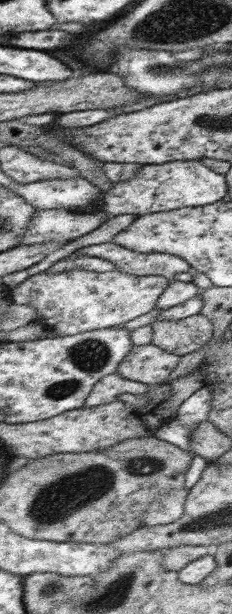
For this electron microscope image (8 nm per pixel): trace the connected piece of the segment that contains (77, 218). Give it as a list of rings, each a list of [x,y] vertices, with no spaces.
[[[66,209],[36,210],[34,216],[26,226],[26,232],[18,236],[18,244],[42,245],[42,243],[66,243],[88,235],[110,218],[102,211],[100,213],[70,213]]]

